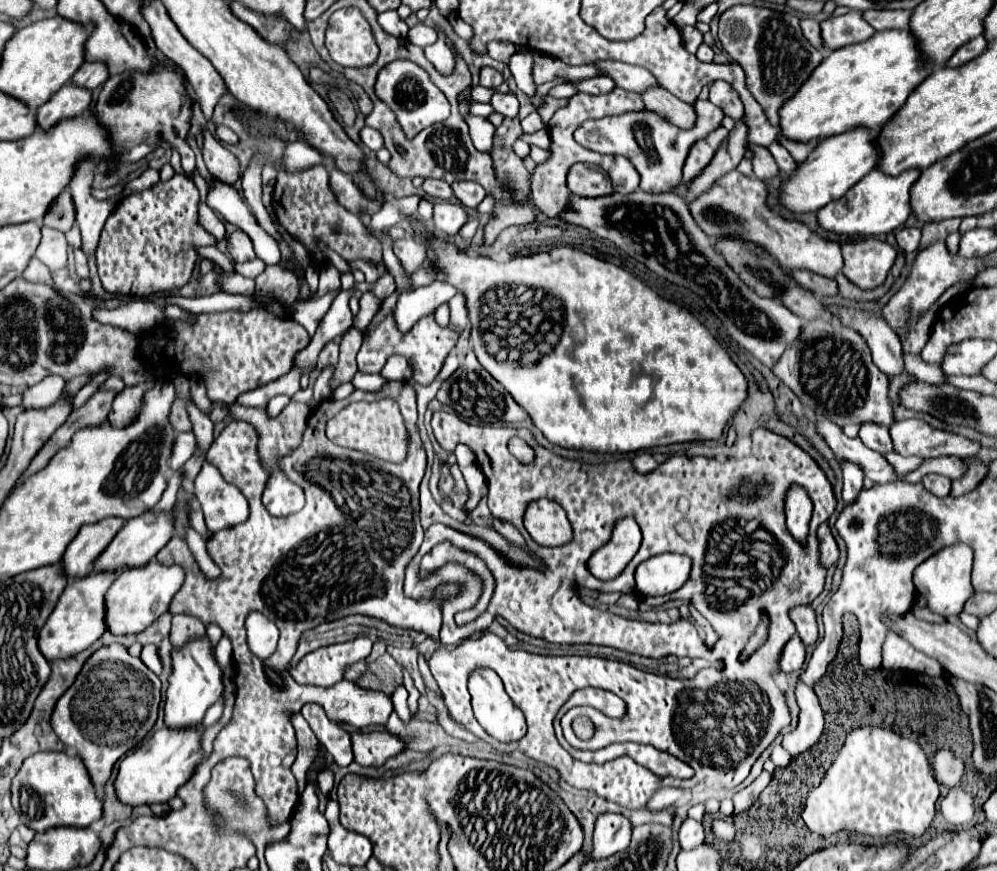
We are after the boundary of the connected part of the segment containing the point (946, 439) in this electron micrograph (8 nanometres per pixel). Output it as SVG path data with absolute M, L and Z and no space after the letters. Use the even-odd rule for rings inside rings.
M903 419L891 425L891 439L895 451L901 455L921 455L921 457L967 457L975 455L981 445L963 435L941 431L925 423L923 419Z

